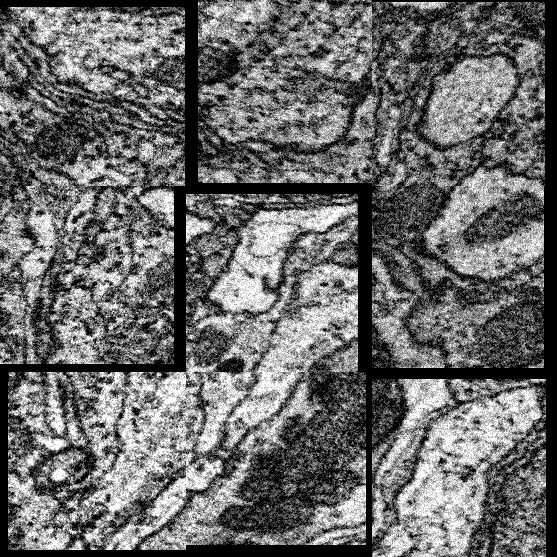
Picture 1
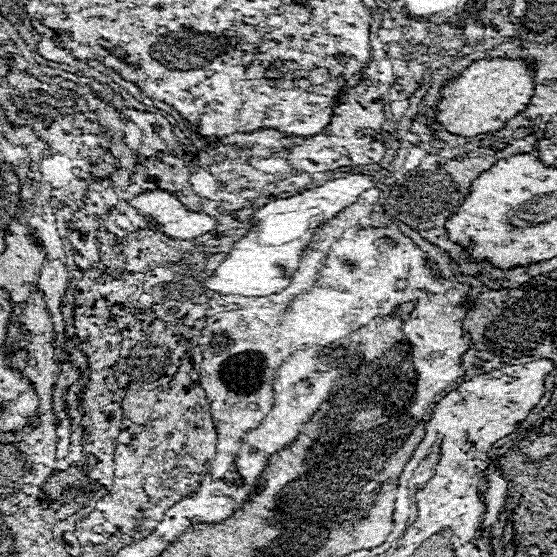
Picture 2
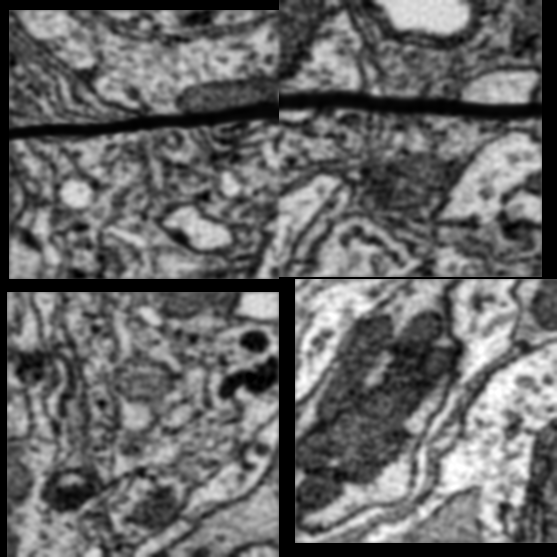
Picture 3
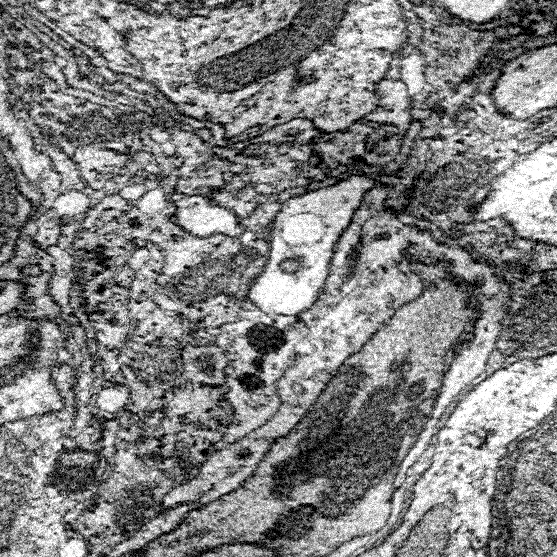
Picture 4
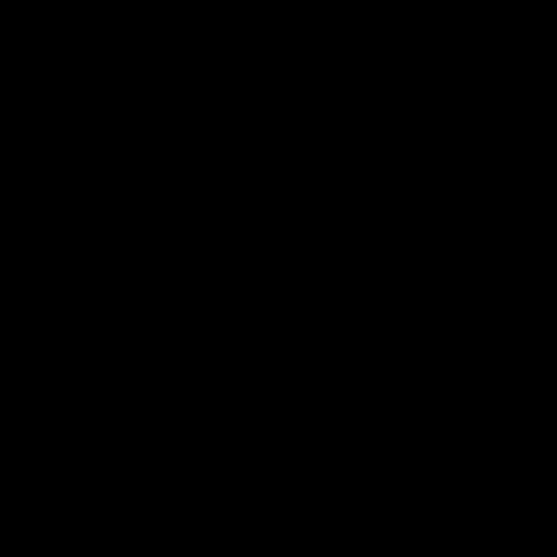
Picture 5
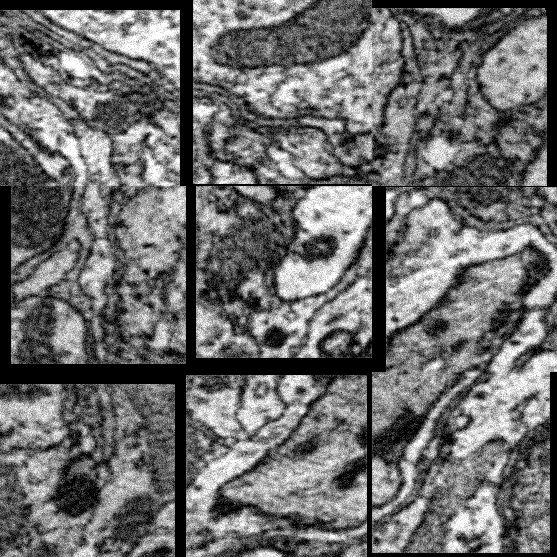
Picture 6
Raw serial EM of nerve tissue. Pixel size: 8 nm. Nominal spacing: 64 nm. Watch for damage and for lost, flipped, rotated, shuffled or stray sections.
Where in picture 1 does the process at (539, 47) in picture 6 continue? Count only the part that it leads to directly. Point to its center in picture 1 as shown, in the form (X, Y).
(465, 102)

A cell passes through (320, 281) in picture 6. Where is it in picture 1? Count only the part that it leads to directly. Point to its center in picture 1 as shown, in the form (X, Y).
(251, 285)

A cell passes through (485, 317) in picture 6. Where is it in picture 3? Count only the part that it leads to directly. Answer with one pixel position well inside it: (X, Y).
(354, 444)

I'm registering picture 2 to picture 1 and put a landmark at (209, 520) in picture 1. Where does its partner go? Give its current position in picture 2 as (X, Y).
(223, 551)

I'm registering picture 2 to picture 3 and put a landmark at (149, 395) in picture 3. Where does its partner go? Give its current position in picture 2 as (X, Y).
(156, 377)

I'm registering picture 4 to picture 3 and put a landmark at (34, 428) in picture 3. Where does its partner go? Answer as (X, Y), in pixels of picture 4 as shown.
(42, 402)

